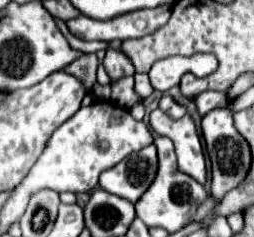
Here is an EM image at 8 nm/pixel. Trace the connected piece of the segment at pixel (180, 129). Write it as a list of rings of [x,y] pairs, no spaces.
[[[157,108],[151,112],[149,124],[157,134],[171,137],[177,153],[179,171],[191,175],[197,183],[205,185],[207,175],[201,175],[201,171],[205,171],[205,155],[191,115],[187,113],[185,117],[175,121]]]

